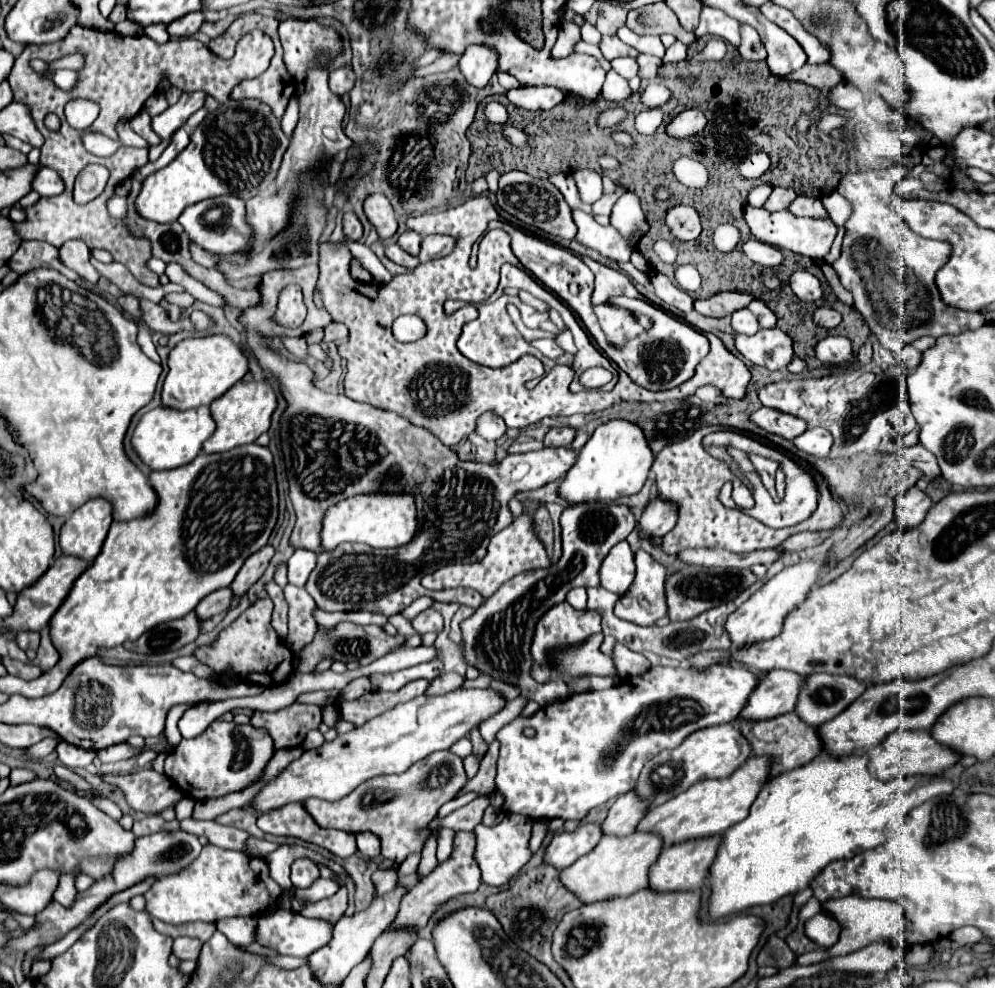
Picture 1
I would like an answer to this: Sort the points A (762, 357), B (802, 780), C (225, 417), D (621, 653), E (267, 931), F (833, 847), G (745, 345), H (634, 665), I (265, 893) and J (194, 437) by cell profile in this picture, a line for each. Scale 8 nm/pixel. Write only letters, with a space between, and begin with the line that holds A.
A G
B F
C
D H
E
I
J

